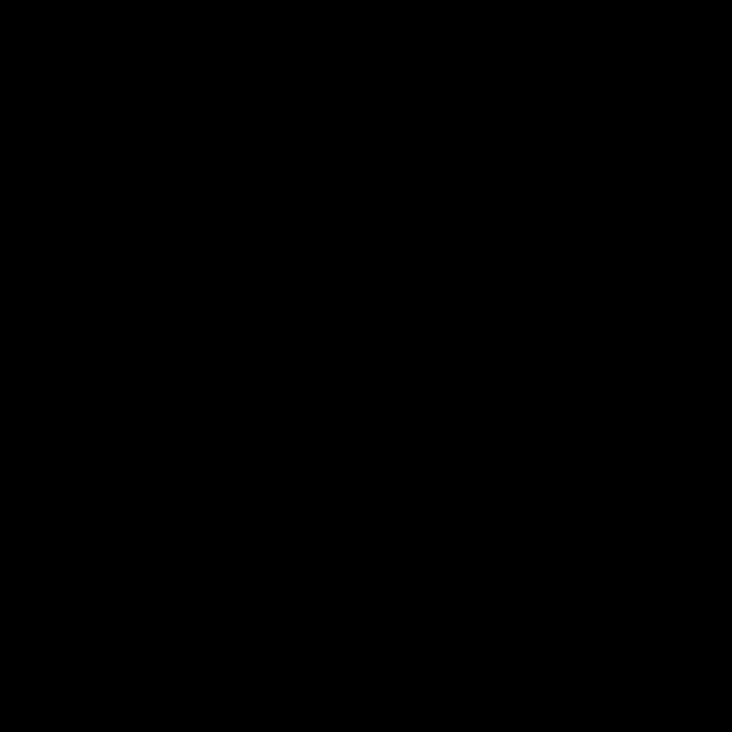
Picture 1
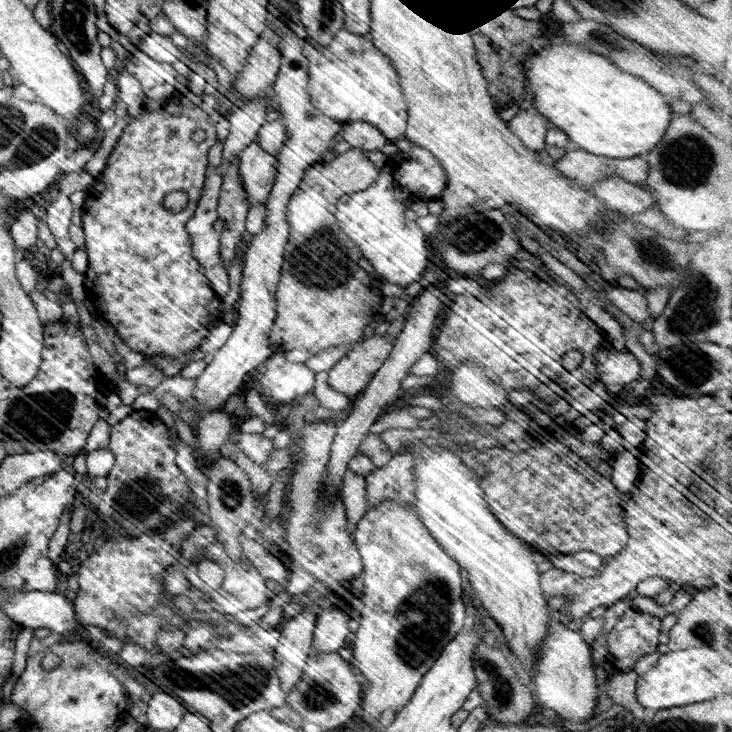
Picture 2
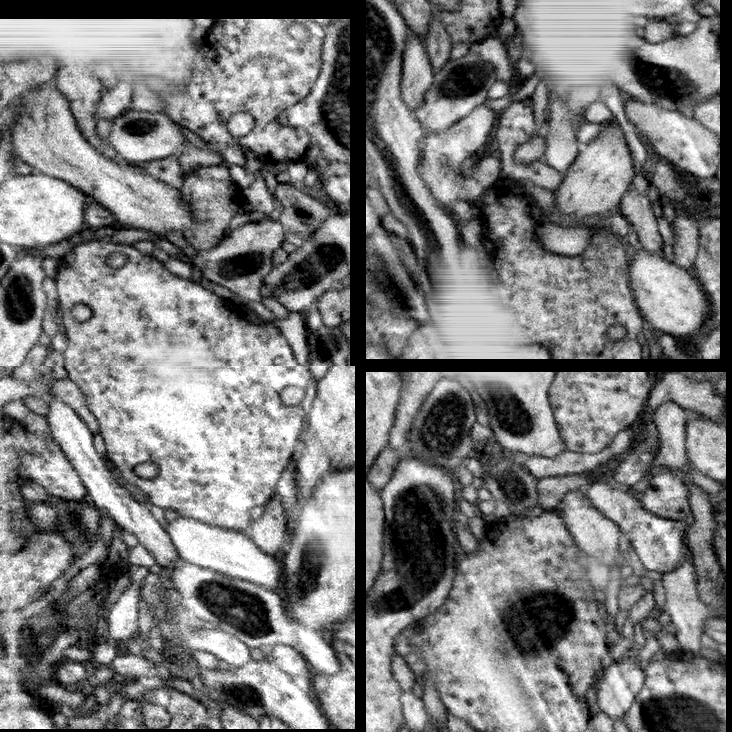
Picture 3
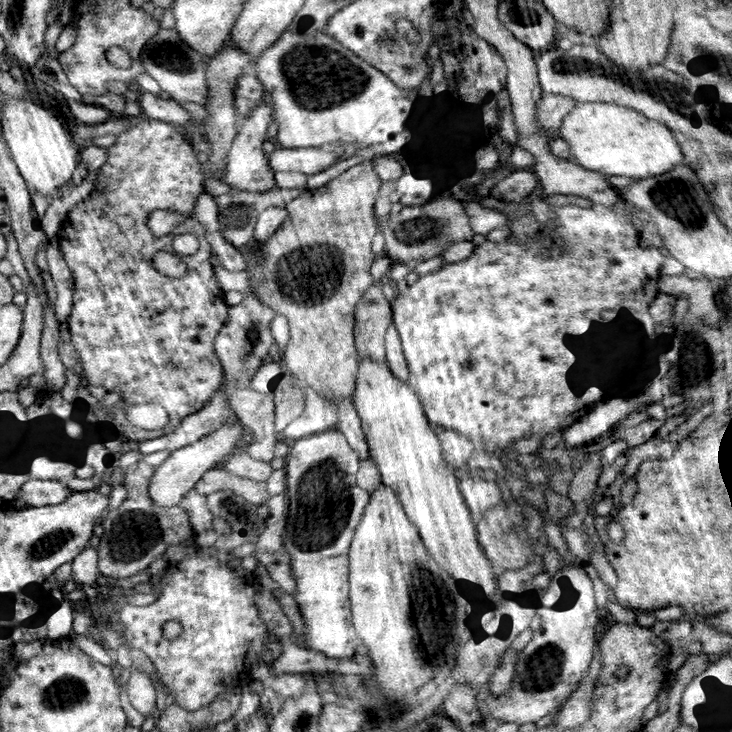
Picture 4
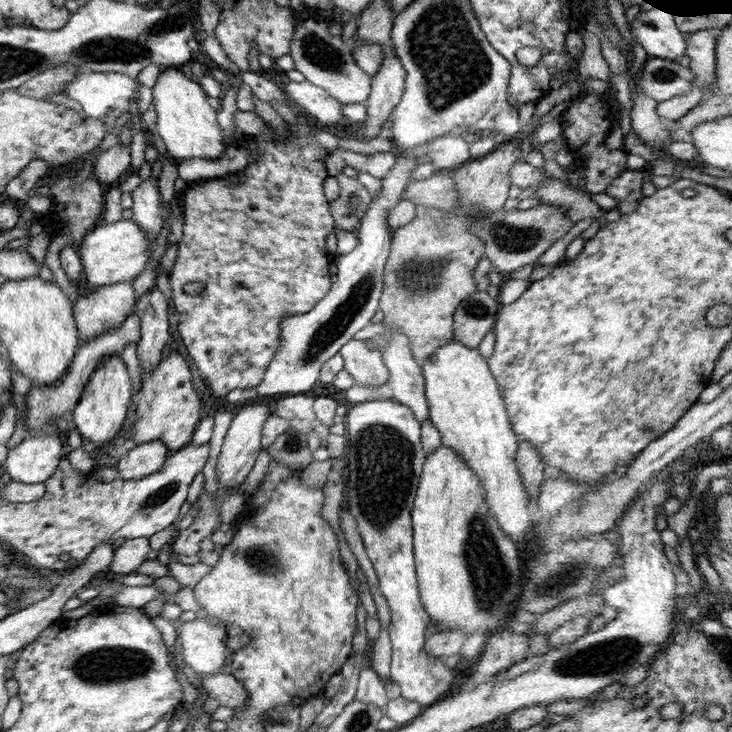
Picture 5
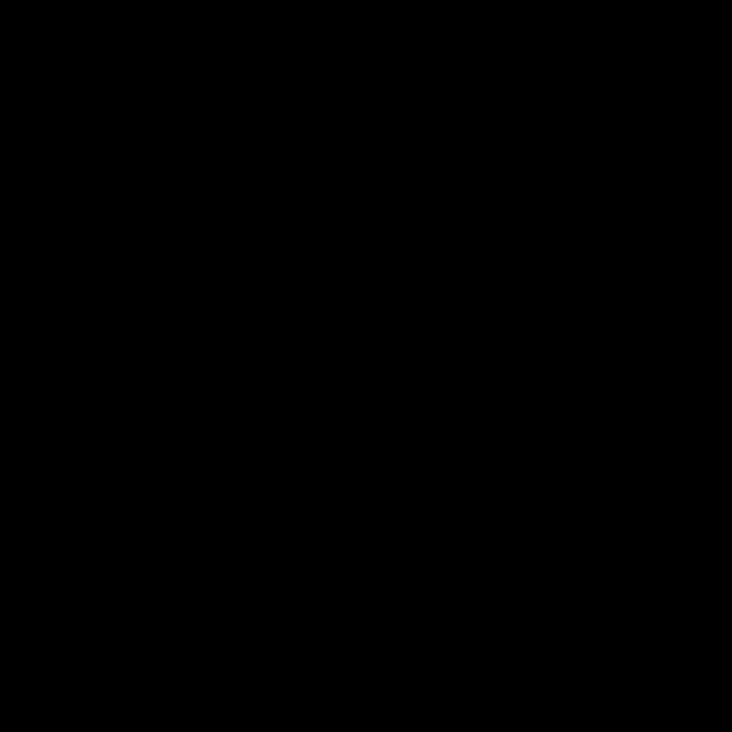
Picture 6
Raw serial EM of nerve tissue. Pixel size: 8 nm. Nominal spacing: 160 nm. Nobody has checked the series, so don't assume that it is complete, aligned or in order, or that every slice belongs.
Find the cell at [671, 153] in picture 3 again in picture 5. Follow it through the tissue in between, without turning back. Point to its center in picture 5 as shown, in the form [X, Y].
[107, 93]

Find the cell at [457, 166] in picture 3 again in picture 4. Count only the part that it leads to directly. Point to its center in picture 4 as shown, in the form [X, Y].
[166, 111]

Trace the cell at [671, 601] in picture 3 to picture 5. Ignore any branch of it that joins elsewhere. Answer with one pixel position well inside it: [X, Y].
[130, 553]

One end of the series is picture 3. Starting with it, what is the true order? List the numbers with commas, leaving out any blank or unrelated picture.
3, 5, 4, 2

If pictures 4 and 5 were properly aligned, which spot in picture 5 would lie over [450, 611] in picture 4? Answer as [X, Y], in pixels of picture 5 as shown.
[510, 596]

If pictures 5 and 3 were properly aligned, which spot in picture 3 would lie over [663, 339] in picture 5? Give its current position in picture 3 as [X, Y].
[143, 390]

